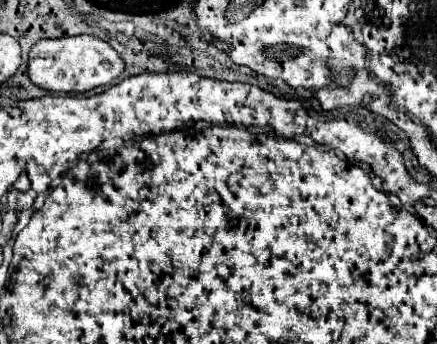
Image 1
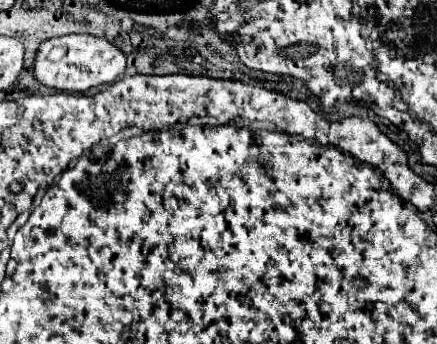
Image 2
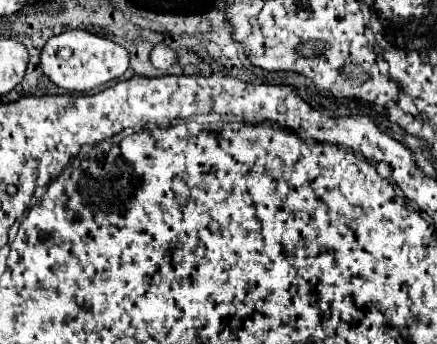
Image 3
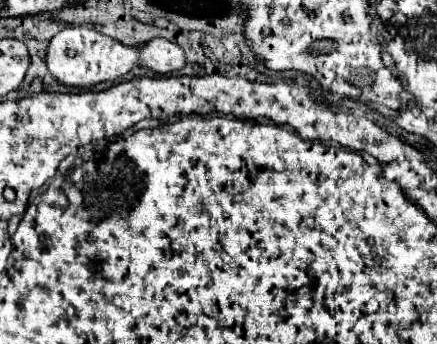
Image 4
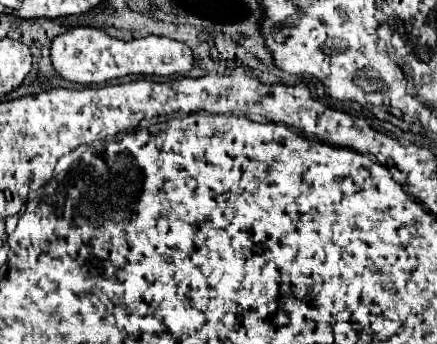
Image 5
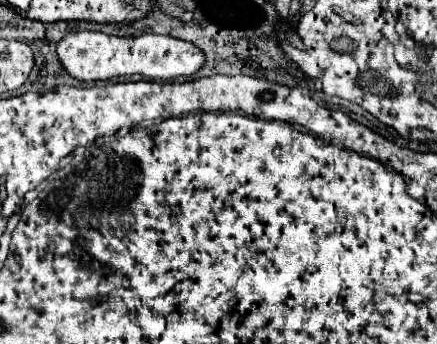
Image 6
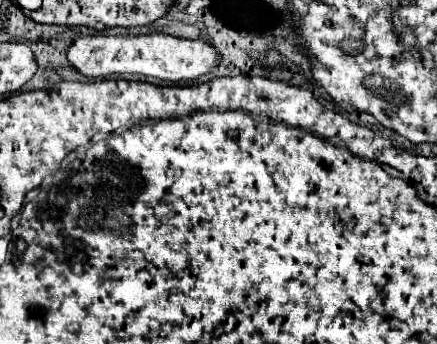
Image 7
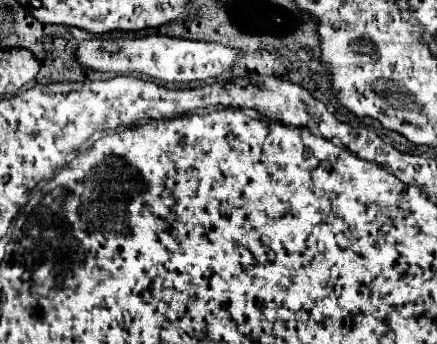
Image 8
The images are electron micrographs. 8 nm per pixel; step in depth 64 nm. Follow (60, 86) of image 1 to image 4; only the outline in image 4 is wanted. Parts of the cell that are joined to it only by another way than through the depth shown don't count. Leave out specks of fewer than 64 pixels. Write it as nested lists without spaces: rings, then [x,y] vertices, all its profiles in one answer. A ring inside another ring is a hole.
[[[88,26],[78,28],[64,28],[58,32],[46,50],[46,64],[48,70],[54,74],[56,80],[68,86],[94,86],[100,82],[112,82],[134,68],[148,68],[156,74],[172,74],[186,66],[184,50],[166,38],[152,38],[142,46],[124,46],[122,42],[104,36]]]

